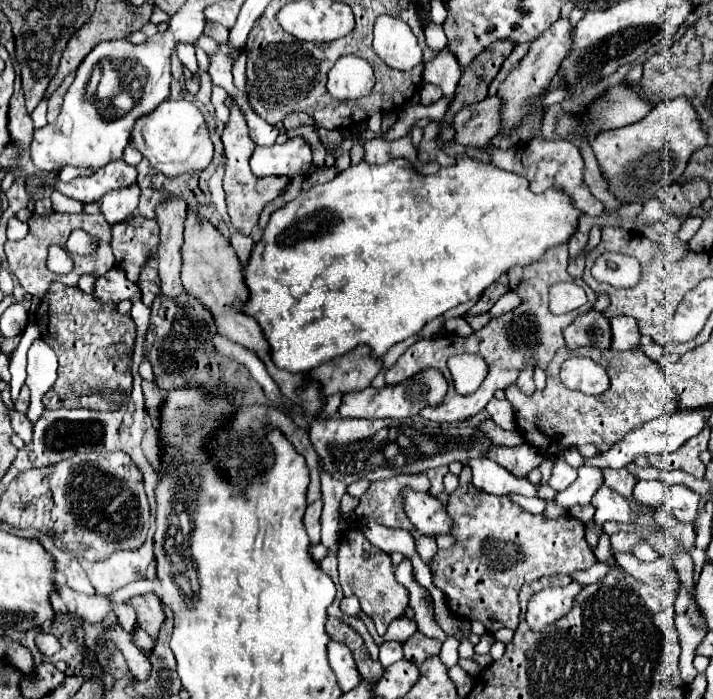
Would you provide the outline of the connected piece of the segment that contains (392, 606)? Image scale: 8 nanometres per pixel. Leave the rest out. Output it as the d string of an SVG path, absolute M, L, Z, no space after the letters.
M350 528L346 538L340 542L338 552L338 572L340 572L340 586L344 596L355 596L360 602L360 607L366 616L370 616L376 624L380 636L388 630L388 624L404 614L408 606L408 590L396 582L394 566L386 552L374 548L358 528Z

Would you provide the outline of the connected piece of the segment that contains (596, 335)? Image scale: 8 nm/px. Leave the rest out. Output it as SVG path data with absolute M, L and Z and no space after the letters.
M588 310L580 314L568 328L564 328L566 348L578 346L598 346L610 348L610 328L606 326L606 318L598 310Z

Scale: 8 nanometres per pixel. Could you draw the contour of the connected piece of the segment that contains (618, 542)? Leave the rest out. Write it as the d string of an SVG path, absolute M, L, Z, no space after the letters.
M618 532L618 534L612 534L612 552L632 552L632 546L640 540L636 534L632 532Z

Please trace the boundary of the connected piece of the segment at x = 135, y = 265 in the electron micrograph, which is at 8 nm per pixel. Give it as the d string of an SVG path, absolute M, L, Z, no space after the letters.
M136 216L112 226L112 250L116 256L116 266L128 274L130 282L138 280L142 266L158 242L156 220Z

